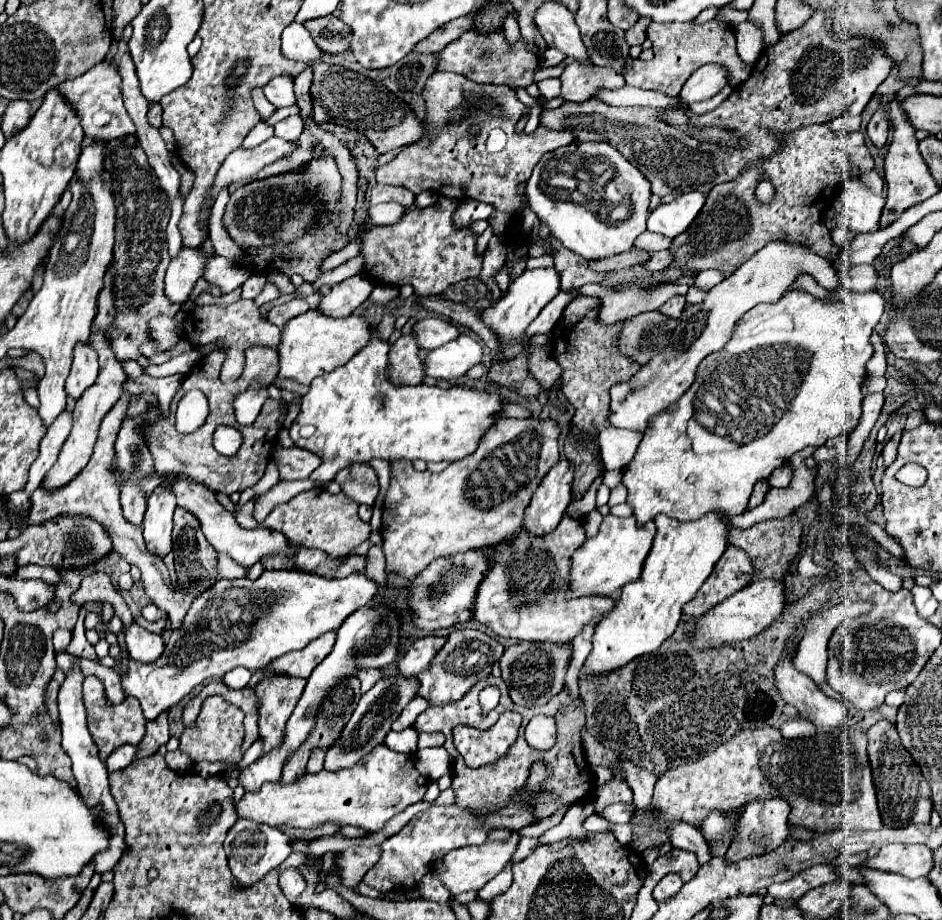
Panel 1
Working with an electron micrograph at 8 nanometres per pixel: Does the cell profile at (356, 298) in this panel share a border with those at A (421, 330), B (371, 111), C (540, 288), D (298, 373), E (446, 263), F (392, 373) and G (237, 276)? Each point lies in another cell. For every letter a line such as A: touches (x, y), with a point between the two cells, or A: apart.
A: apart
B: apart
C: apart
D: touches (332, 316)
E: touches (369, 277)
F: apart
G: apart

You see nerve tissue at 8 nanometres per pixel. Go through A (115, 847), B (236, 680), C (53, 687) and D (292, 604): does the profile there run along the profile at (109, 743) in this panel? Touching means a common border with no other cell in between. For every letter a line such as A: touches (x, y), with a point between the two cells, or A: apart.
A: touches (86, 723)
B: apart
C: apart
D: touches (139, 704)

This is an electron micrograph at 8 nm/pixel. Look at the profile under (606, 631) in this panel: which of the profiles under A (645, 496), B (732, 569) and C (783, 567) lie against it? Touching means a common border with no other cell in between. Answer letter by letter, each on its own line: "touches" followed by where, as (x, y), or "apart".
A: touches (687, 520)
B: touches (705, 580)
C: touches (727, 534)

